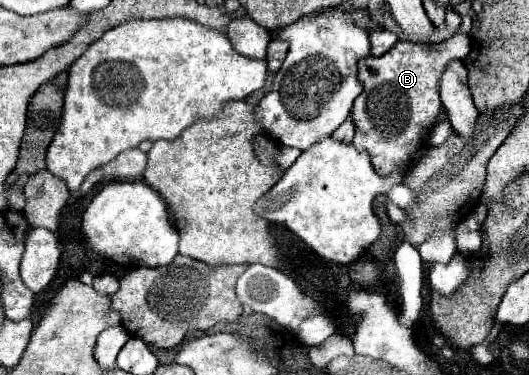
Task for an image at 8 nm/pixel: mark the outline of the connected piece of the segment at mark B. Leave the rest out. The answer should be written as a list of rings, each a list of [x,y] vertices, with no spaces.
[[[453,34],[441,42],[441,48],[425,48],[425,44],[397,42],[381,58],[369,56],[359,64],[359,80],[365,92],[355,100],[351,118],[357,124],[357,136],[353,144],[365,148],[373,160],[377,174],[387,176],[397,166],[407,170],[417,164],[421,152],[429,148],[429,134],[437,124],[437,112],[443,104],[439,98],[439,78],[445,64],[453,58],[465,58],[471,50],[471,38],[467,34]]]

